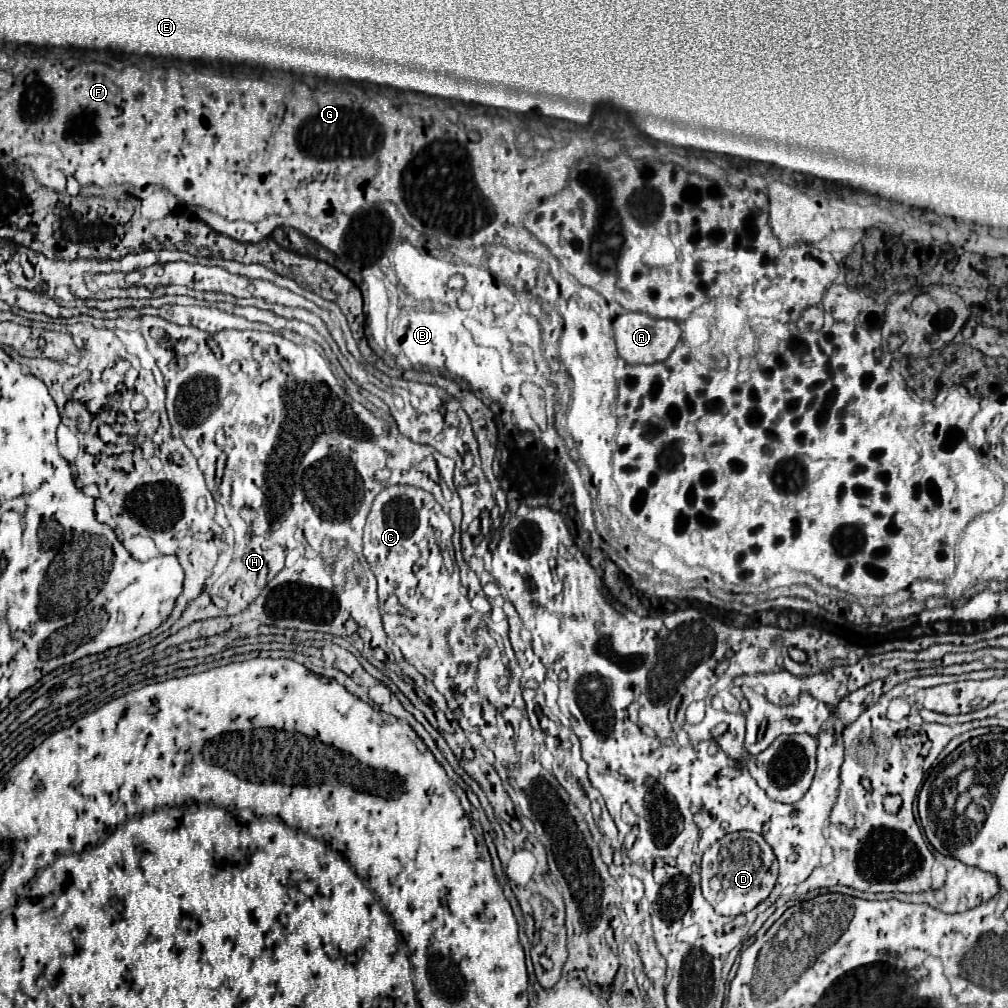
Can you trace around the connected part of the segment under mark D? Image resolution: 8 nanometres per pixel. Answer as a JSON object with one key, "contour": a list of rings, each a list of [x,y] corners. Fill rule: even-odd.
{"contour":[[[735,831],[715,841],[701,859],[701,889],[703,897],[719,915],[741,915],[765,901],[777,883],[779,863],[771,845],[761,833]],[[711,879],[719,879],[719,891],[711,887]]]}

